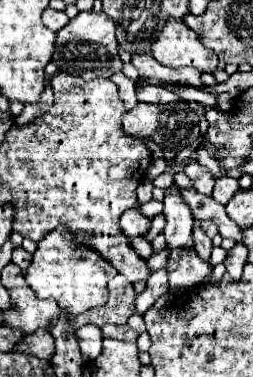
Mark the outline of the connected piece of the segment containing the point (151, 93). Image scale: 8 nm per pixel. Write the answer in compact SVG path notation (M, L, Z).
M139 77L135 81L135 85L139 87L137 99L141 103L175 103L177 101L175 93L171 93L165 87L159 87L159 85L149 85L143 77Z

